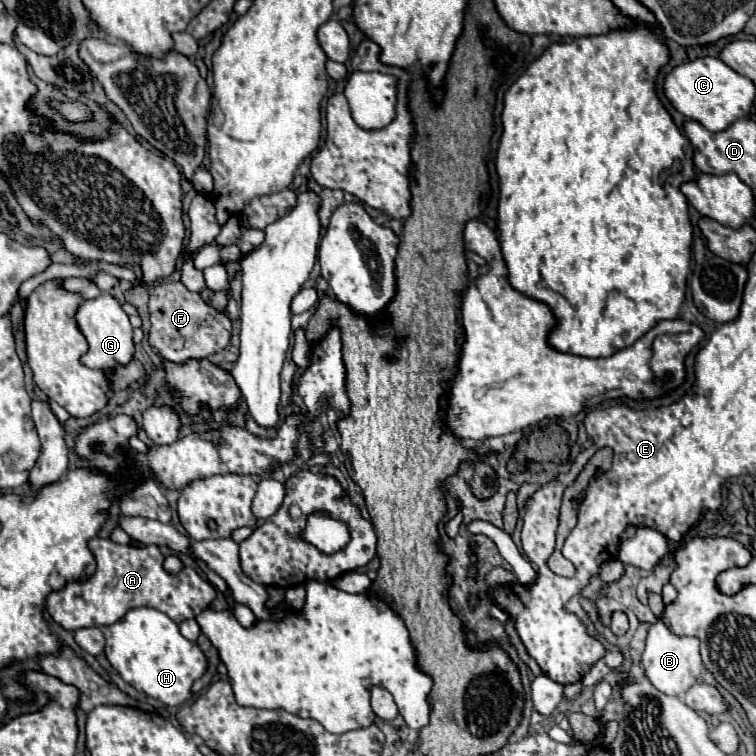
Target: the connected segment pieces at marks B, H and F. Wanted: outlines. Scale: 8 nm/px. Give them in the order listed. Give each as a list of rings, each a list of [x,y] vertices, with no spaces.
[[[658,620],[650,626],[646,648],[642,652],[642,668],[648,676],[648,680],[664,694],[670,696],[682,696],[692,684],[696,684],[700,672],[702,672],[702,658],[700,658],[700,640],[694,636],[676,636],[670,632],[670,628]]]
[[[134,608],[122,620],[106,626],[106,658],[114,670],[138,692],[166,704],[180,706],[192,698],[192,684],[206,670],[206,658],[196,642],[186,640],[178,624],[154,608]]]
[[[164,282],[152,288],[150,294],[150,344],[158,354],[172,362],[186,362],[190,358],[208,358],[230,344],[232,322],[226,312],[206,304],[200,294],[190,292],[182,282]]]

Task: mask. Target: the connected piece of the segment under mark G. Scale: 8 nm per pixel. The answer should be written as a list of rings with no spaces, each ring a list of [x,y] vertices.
[[[104,292],[96,300],[84,300],[76,312],[76,320],[78,320],[82,334],[88,340],[88,352],[80,358],[84,366],[108,372],[108,370],[114,370],[114,368],[120,368],[132,362],[134,358],[132,324],[128,320],[128,314],[120,308],[120,302],[114,296]]]

